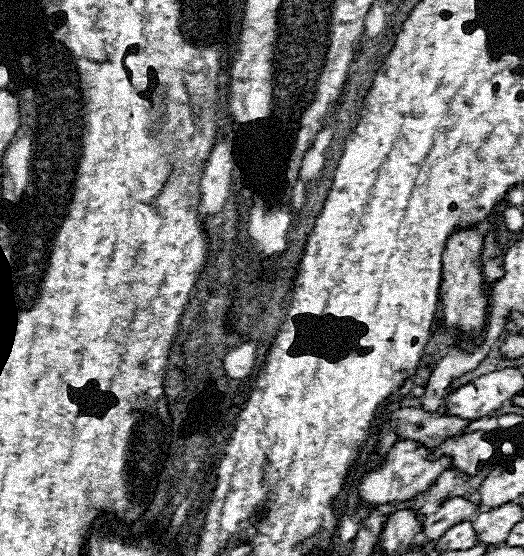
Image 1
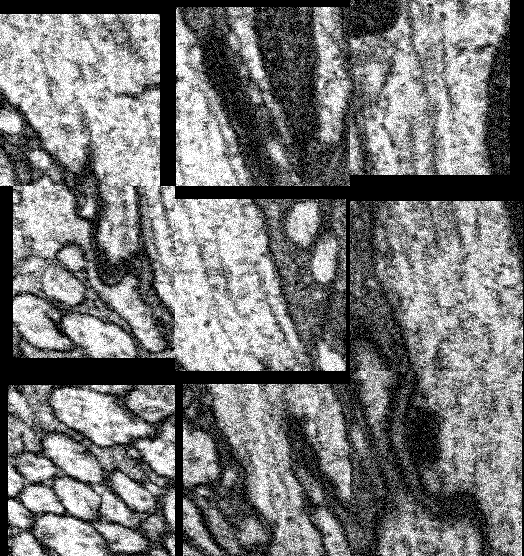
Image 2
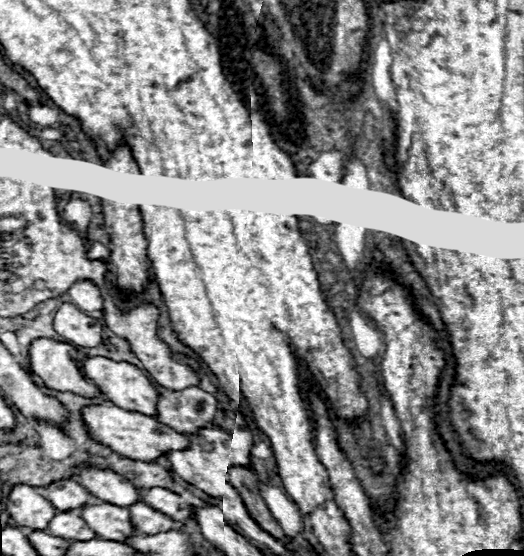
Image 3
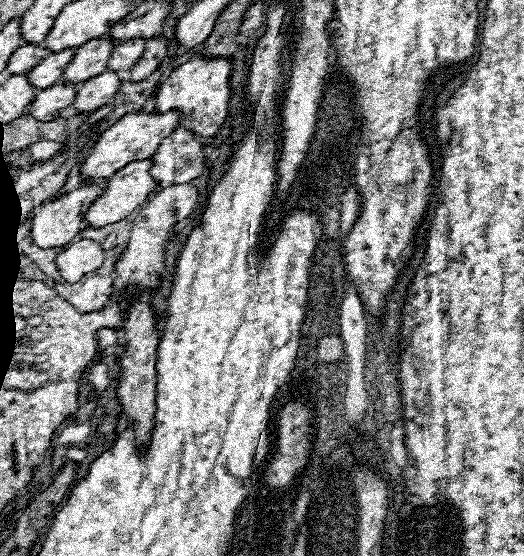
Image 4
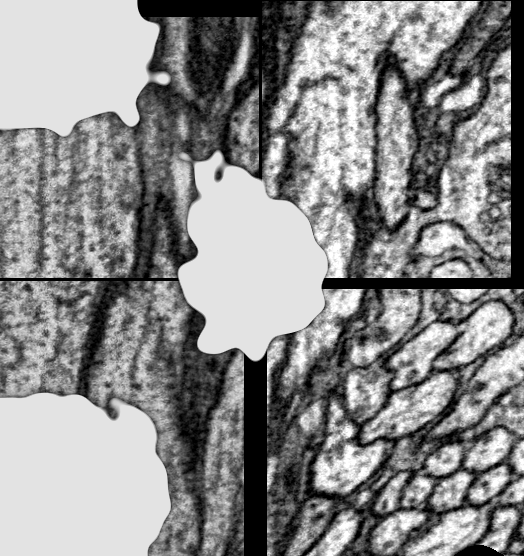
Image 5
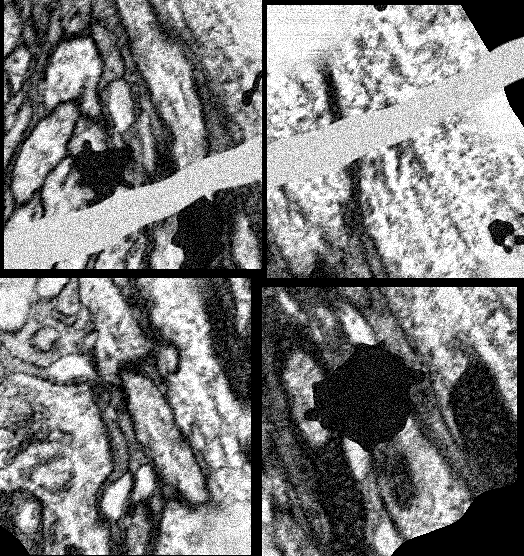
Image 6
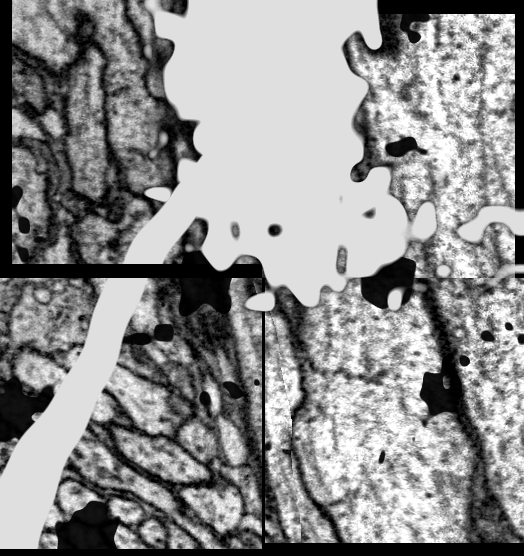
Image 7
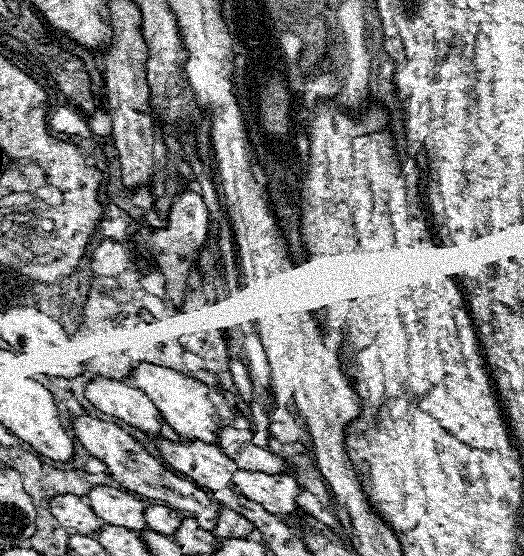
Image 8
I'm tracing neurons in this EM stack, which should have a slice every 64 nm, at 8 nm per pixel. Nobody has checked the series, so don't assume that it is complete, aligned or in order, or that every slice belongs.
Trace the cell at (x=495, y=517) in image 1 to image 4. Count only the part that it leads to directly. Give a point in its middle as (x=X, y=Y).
(x=90, y=59)

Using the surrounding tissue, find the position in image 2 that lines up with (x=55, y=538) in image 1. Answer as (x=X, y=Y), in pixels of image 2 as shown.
(x=512, y=535)

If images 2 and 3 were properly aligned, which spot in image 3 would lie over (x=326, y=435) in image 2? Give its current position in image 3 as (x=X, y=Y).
(x=348, y=415)

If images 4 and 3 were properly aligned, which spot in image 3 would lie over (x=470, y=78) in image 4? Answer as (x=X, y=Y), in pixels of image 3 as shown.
(x=505, y=443)

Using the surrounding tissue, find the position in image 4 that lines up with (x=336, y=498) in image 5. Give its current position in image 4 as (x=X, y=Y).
(x=215, y=47)

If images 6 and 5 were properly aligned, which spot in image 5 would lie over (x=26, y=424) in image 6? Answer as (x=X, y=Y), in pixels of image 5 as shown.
(x=505, y=207)

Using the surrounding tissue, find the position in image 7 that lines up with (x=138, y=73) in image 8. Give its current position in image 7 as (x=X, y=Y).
(x=98, y=80)

